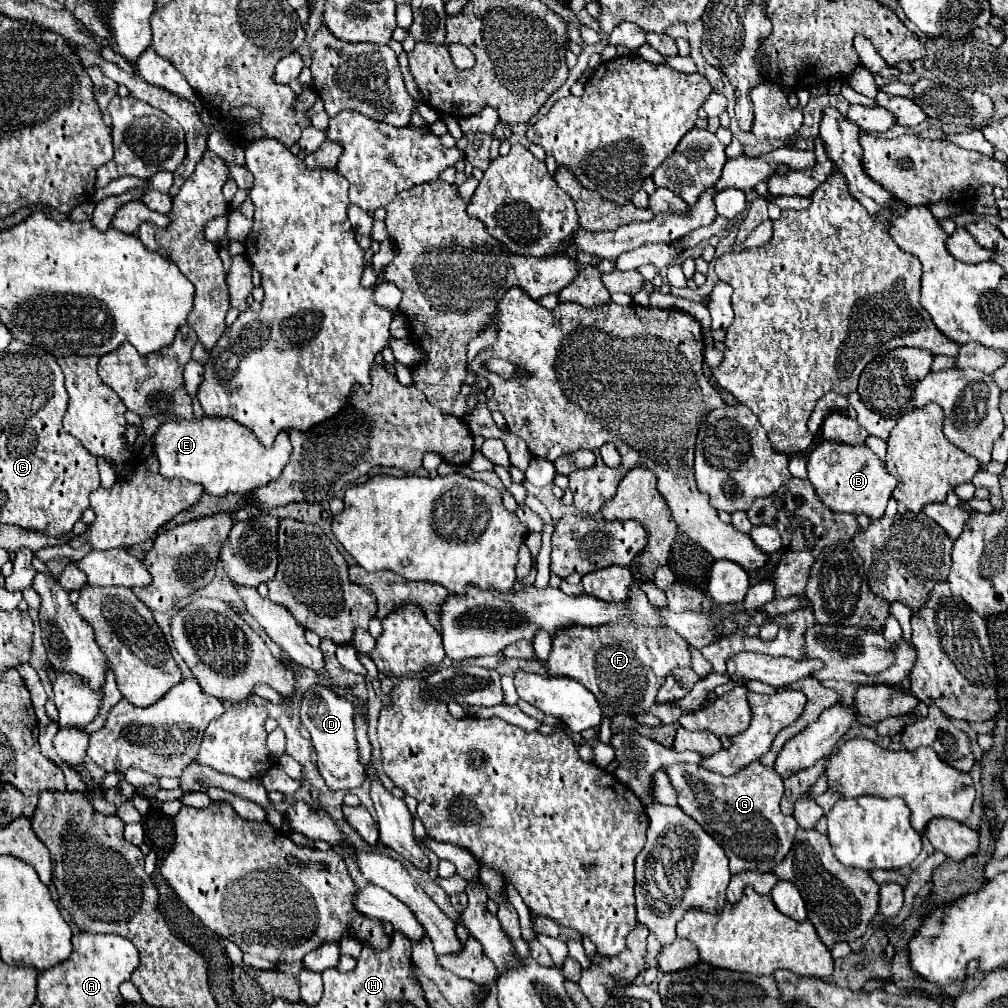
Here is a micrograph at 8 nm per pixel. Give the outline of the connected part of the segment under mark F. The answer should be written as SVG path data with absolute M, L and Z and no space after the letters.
M637 584L629 588L627 602L633 610L631 620L603 624L597 628L573 624L573 628L565 628L565 632L557 632L557 636L553 636L551 654L547 662L541 662L547 676L571 678L585 684L605 710L613 710L605 712L607 716L633 716L647 712L657 702L657 690L665 682L665 676L677 666L691 664L687 640L681 640L677 632L669 632L669 628L661 628L661 624L657 624L655 606Z

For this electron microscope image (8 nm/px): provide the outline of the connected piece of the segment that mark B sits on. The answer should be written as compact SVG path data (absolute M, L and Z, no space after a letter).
M835 442L819 444L807 460L809 480L817 490L817 496L833 512L867 514L869 518L881 518L887 508L887 500L895 490L895 478L887 474L885 464L867 446L845 446Z

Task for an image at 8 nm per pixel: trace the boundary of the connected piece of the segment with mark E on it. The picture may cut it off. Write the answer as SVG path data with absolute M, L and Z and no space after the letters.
M193 418L165 422L153 434L155 454L159 458L159 472L165 478L183 478L193 484L201 484L203 492L223 494L245 494L253 488L267 486L279 478L281 470L289 462L291 444L287 432L281 432L271 448L265 448L253 432L235 420L225 418Z

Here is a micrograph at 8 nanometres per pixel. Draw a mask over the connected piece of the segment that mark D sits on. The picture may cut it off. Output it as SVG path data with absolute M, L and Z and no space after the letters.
M325 686L317 690L309 690L303 694L301 702L301 720L309 730L313 744L317 748L317 768L331 790L353 790L363 784L365 770L359 762L359 748L355 740L355 714L353 704L333 696L333 692Z

